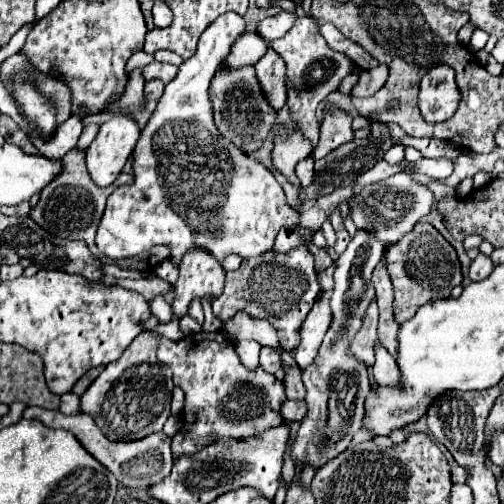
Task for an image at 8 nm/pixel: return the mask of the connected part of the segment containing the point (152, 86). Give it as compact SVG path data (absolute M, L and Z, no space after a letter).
M154 79L154 81L146 81L146 87L144 87L144 97L148 101L158 101L158 97L162 95L164 91L164 83L160 79Z

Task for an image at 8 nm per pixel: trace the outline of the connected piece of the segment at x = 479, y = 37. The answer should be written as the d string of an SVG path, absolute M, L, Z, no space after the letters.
M476 29L471 37L469 48L471 46L472 51L479 51L484 48L486 42L489 39L489 35L481 29Z

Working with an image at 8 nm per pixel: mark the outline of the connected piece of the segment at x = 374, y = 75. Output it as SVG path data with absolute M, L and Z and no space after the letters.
M378 65L376 69L368 69L368 71L360 73L358 83L350 91L350 97L370 97L376 93L376 89L380 89L386 83L386 79L388 79L386 65Z

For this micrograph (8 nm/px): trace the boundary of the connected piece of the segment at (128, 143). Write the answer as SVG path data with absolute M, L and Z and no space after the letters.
M114 115L100 125L92 145L86 149L86 169L98 187L108 187L120 175L132 155L140 129L126 115Z

